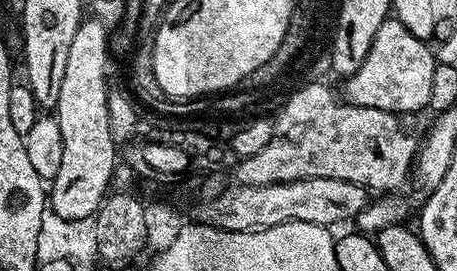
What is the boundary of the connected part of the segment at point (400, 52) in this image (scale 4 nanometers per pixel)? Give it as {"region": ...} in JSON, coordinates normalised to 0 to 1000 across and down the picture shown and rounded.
{"region":[[[853,59],[827,103],[818,162],[792,229],[783,266],[759,277],[761,303],[748,328],[759,373],[792,399],[836,399],[869,428],[886,428],[899,406],[930,402],[941,369],[941,325],[950,299],[950,251],[958,240],[956,203],[934,151],[902,129],[864,59]]]}

